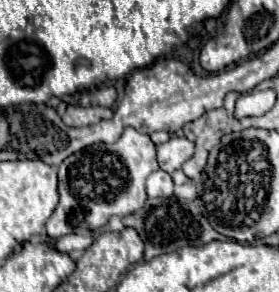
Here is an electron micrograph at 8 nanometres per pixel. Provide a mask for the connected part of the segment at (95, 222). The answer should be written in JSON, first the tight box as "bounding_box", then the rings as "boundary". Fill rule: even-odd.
{"bounding_box":[46,127,158,239],"boundary":[[[128,127],[116,143],[90,145],[70,157],[66,157],[66,161],[62,161],[62,165],[58,167],[60,203],[56,205],[52,217],[46,223],[46,235],[50,239],[58,239],[58,237],[70,235],[70,233],[84,233],[84,227],[88,227],[90,231],[98,231],[100,227],[104,227],[108,223],[108,219],[112,215],[124,217],[128,213],[138,211],[146,201],[146,189],[144,189],[146,177],[156,169],[158,169],[156,145],[150,141],[148,135],[138,133],[134,127]]]}

